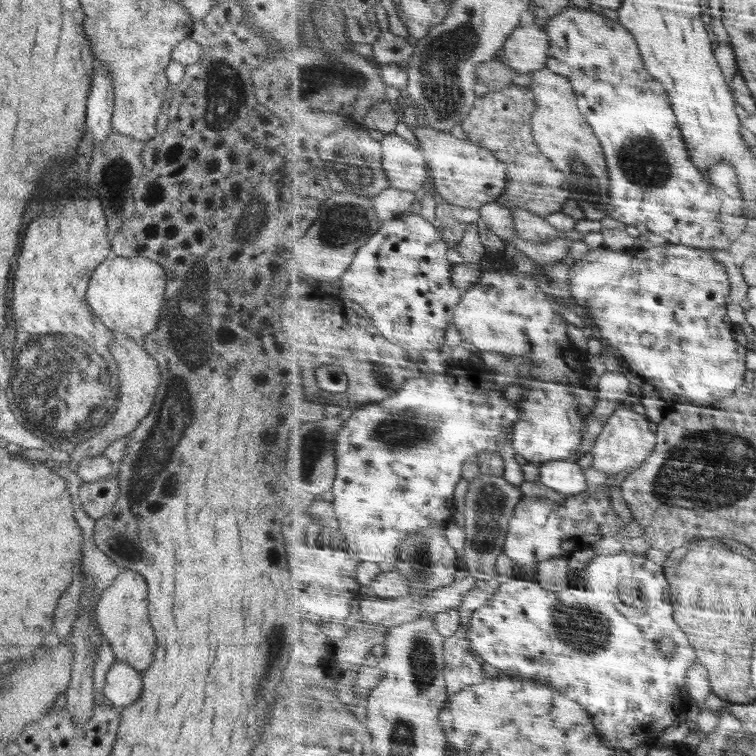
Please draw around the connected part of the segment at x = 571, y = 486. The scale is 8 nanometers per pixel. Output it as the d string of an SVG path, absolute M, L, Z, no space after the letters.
M553 460L541 463L541 481L564 496L576 496L588 490L582 466L574 460Z

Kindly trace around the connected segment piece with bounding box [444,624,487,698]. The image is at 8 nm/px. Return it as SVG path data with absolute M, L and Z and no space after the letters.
M464 624L460 632L447 638L444 646L450 698L455 697L469 686L480 684L487 679L482 664L476 660L468 633L469 624Z

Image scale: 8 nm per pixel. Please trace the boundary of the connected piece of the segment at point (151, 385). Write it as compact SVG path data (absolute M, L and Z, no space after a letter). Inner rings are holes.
M116 334L114 340L109 344L109 349L119 374L119 405L114 411L111 420L105 424L105 427L96 436L78 443L73 452L69 454L70 460L62 468L74 473L77 472L79 462L83 458L101 454L112 442L125 438L137 427L137 424L140 424L140 421L148 414L153 405L157 386L160 384L161 370L156 359L152 358L146 352L146 349L135 340L126 335Z

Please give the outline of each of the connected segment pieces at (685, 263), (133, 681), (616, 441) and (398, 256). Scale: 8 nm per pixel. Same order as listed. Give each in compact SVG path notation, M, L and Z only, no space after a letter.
M655 240L654 245L649 249L616 250L601 246L594 250L591 249L578 260L577 266L573 268L573 274L571 275L572 292L577 298L576 304L582 308L588 308L590 316L594 318L594 328L597 330L597 334L602 334L608 340L608 344L618 350L622 363L630 366L630 369L636 371L646 383L653 384L659 389L668 388L668 390L672 390L674 394L682 398L681 402L704 404L705 407L725 402L732 395L737 394L740 387L749 384L750 370L747 358L751 352L748 347L742 346L736 340L735 323L728 316L728 302L730 302L730 294L732 294L732 282L728 278L726 266L713 258L706 249L662 240Z
M122 661L112 663L106 674L103 692L116 708L133 703L140 696L141 690L140 671Z
M621 407L618 412L612 415L602 434L600 434L593 449L594 460L592 465L608 475L616 475L620 472L624 474L627 470L632 473L640 468L645 460L651 458L657 446L657 433L652 432L652 424L650 424L648 417L638 414L634 407Z
M407 213L385 223L358 251L342 280L342 294L362 304L376 320L382 336L388 336L394 344L408 350L440 350L446 344L448 326L454 324L454 312L464 298L453 283L456 264L448 260L450 246L444 228L441 231L420 214Z

